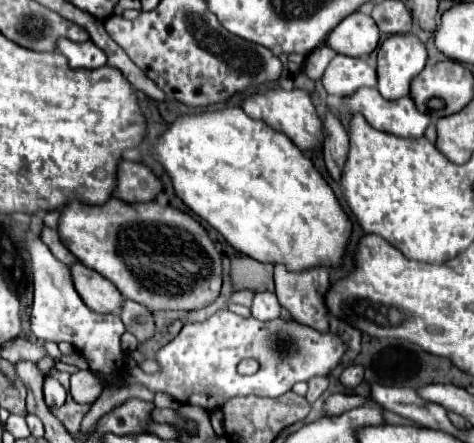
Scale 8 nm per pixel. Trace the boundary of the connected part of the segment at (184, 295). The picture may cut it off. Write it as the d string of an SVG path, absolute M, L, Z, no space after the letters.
M120 161L116 197L110 197L104 205L66 203L58 219L60 241L78 261L112 281L124 299L132 299L150 311L202 309L216 299L222 287L220 253L194 217L152 201L160 191L162 183L146 165Z

